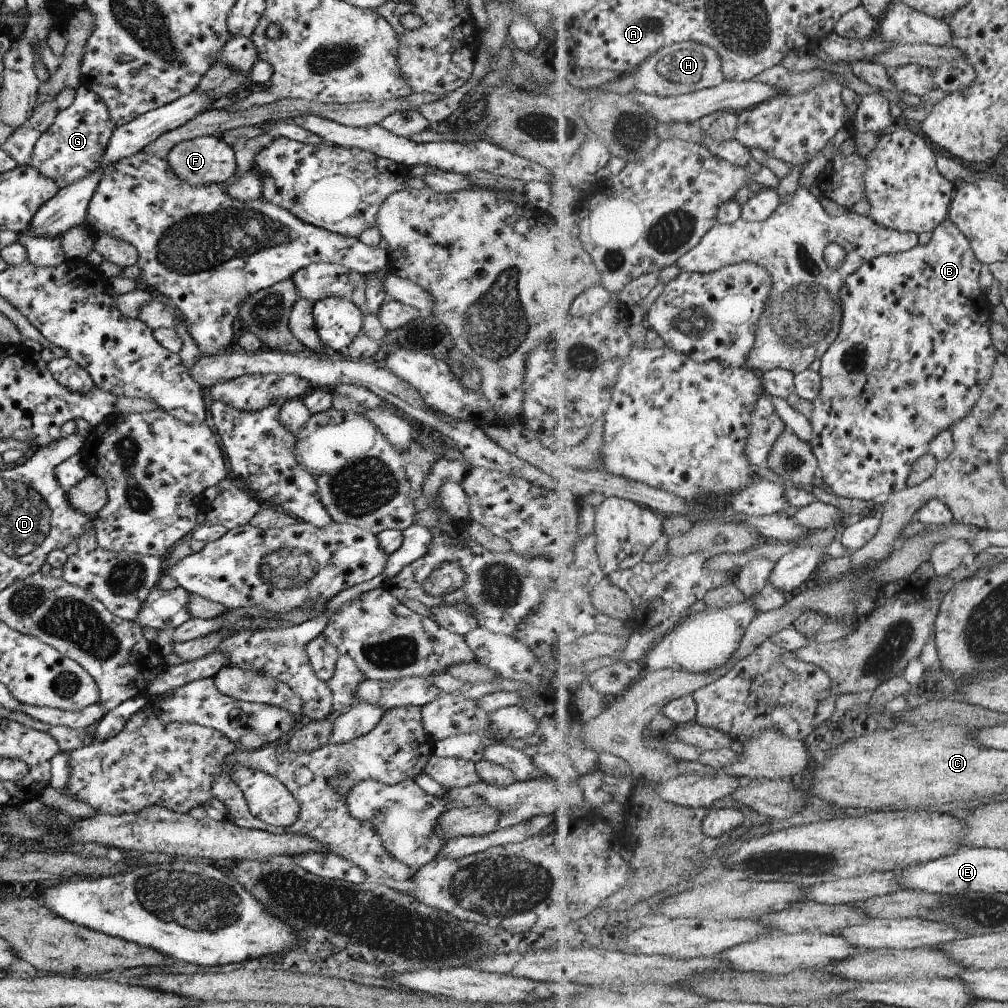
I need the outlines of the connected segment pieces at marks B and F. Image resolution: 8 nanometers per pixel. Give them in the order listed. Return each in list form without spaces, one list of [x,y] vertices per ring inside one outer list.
[[[949,218],[945,219],[933,232],[926,245],[917,245],[911,250],[897,254],[881,255],[878,259],[866,262],[857,272],[848,276],[842,284],[839,296],[842,304],[842,326],[835,344],[823,355],[819,370],[822,376],[822,389],[813,403],[811,422],[814,435],[811,446],[818,458],[818,466],[822,471],[823,487],[829,492],[845,498],[873,499],[879,501],[888,494],[907,488],[909,475],[915,463],[930,453],[930,444],[939,433],[951,430],[954,424],[963,420],[978,403],[985,387],[992,379],[995,363],[1001,353],[994,345],[991,334],[992,308],[979,284],[979,274],[983,261],[973,250],[968,236]]]
[[[207,135],[178,142],[173,148],[170,148],[165,160],[177,178],[188,185],[200,187],[212,184],[219,185],[235,173],[233,153],[233,149],[226,142],[212,135]]]

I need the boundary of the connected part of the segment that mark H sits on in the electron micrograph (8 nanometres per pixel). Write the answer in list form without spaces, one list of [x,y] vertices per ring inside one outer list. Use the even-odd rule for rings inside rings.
[[[681,41],[669,45],[669,48],[661,47],[657,54],[639,68],[635,76],[635,88],[648,95],[672,97],[716,87],[725,80],[727,78],[723,72],[722,58],[714,48],[699,42]]]

